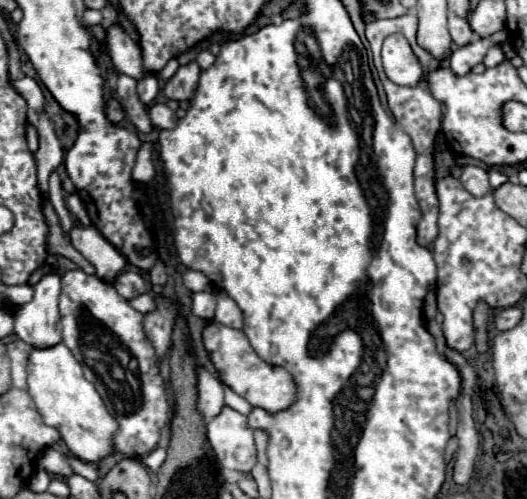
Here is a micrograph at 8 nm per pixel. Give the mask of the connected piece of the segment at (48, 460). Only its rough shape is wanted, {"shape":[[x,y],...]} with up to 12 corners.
{"shape":[[53,447],[43,450],[38,468],[63,477],[73,473],[65,455]]}

